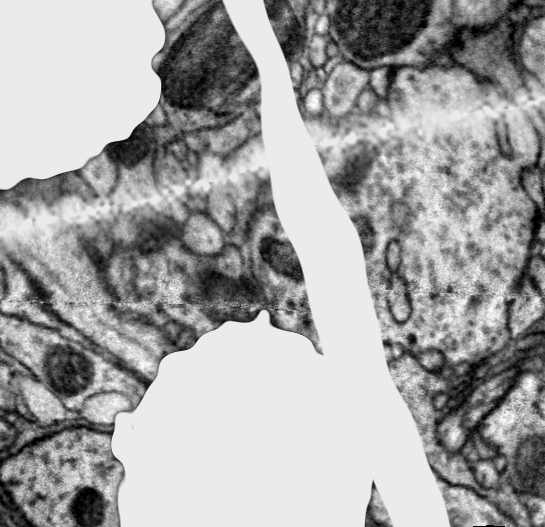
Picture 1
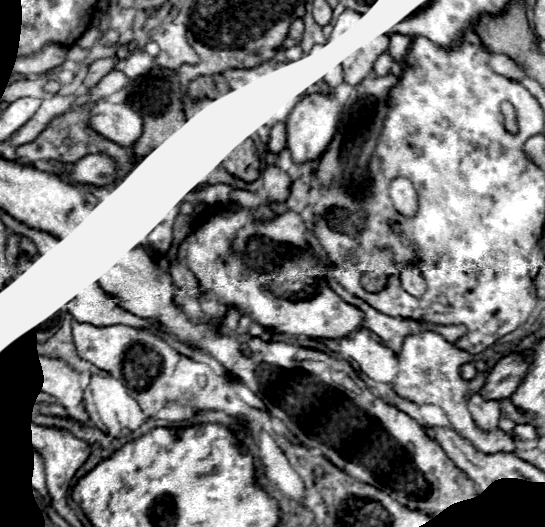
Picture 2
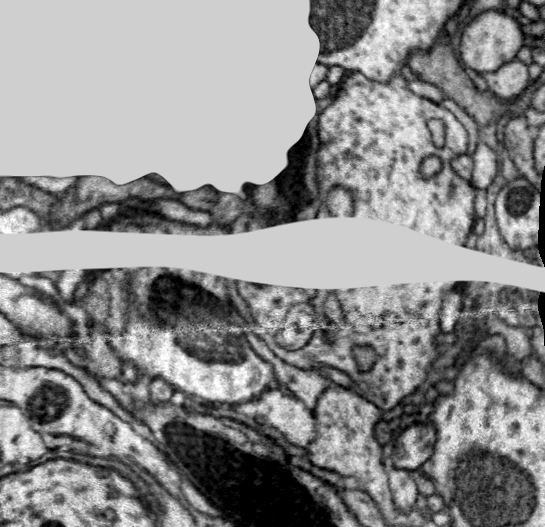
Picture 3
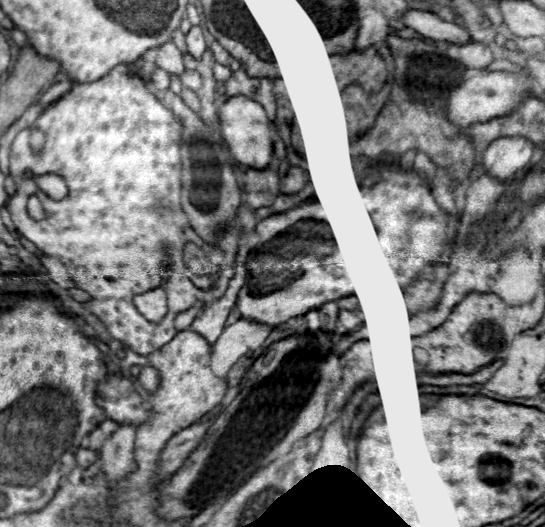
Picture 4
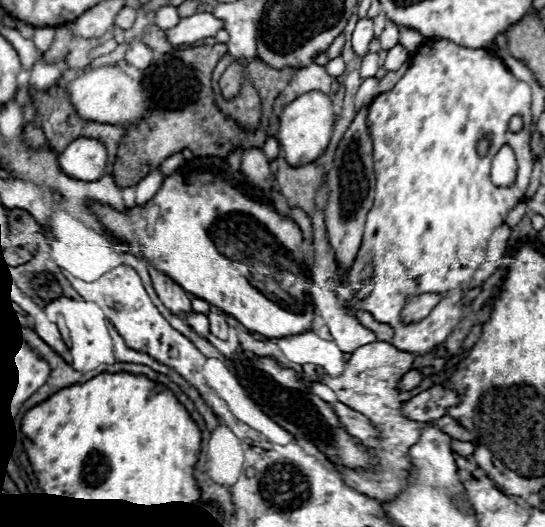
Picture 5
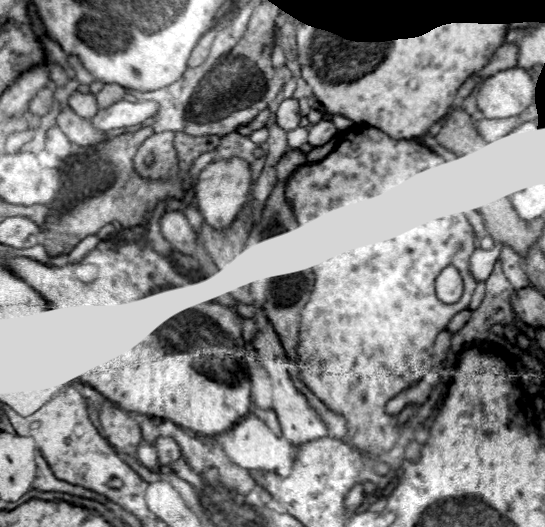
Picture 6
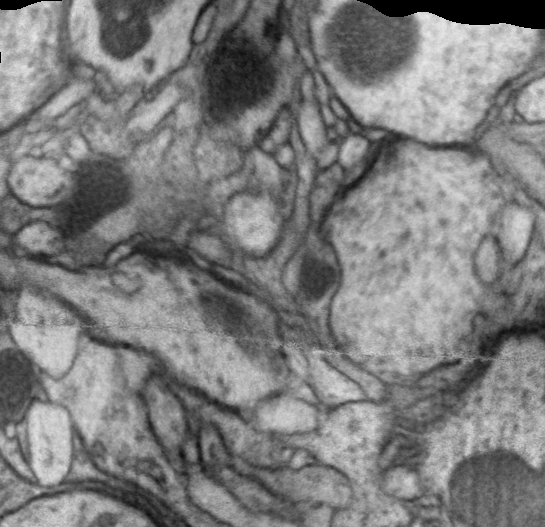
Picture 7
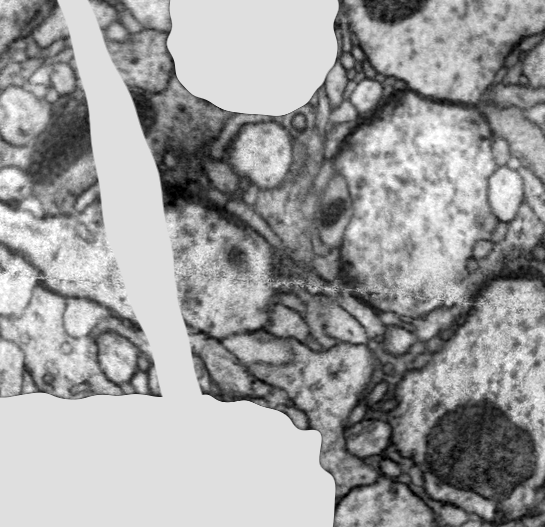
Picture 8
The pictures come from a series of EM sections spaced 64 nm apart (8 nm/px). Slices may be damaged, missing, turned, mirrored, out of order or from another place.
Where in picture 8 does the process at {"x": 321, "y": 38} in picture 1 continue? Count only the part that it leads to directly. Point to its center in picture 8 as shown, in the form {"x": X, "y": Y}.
{"x": 336, "y": 80}

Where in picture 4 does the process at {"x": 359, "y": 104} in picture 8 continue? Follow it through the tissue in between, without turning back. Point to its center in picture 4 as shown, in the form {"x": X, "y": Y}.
{"x": 160, "y": 79}

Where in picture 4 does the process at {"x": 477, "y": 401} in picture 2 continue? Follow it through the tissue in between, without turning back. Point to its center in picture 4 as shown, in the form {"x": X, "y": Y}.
{"x": 116, "y": 451}

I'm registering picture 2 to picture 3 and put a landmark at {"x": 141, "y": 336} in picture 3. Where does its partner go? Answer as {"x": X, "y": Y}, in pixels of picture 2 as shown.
{"x": 229, "y": 286}

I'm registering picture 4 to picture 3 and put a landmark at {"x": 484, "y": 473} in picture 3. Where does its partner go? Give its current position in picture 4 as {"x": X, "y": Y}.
{"x": 28, "y": 424}

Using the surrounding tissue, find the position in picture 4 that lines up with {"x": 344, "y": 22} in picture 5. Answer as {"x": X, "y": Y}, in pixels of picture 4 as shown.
{"x": 213, "y": 30}

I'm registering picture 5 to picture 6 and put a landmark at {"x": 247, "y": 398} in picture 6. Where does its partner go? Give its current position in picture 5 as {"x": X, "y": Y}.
{"x": 302, "y": 317}

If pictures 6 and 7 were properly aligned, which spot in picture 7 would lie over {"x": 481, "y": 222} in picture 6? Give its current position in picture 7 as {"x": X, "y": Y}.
{"x": 516, "y": 177}

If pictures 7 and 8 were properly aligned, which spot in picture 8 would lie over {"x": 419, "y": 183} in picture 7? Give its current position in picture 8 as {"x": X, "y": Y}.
{"x": 422, "y": 134}

